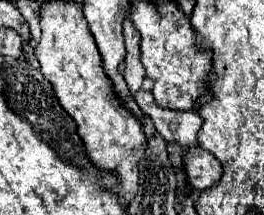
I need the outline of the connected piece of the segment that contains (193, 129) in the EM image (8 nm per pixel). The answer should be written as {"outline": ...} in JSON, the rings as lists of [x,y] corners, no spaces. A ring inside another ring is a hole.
{"outline":[[[145,89],[135,93],[137,103],[145,115],[149,115],[155,123],[155,129],[167,143],[177,143],[181,147],[183,157],[191,147],[197,147],[197,131],[203,125],[203,119],[195,111],[171,111],[161,109],[153,95]]]}

